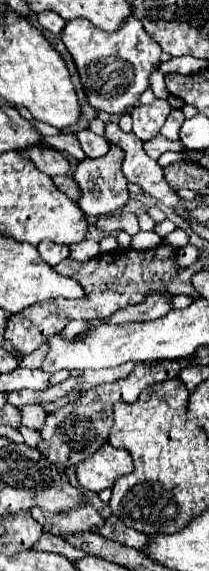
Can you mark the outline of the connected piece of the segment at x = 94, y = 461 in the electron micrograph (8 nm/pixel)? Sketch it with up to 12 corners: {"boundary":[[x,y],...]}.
{"boundary":[[108,442],[76,466],[80,486],[112,488],[134,466]]}

